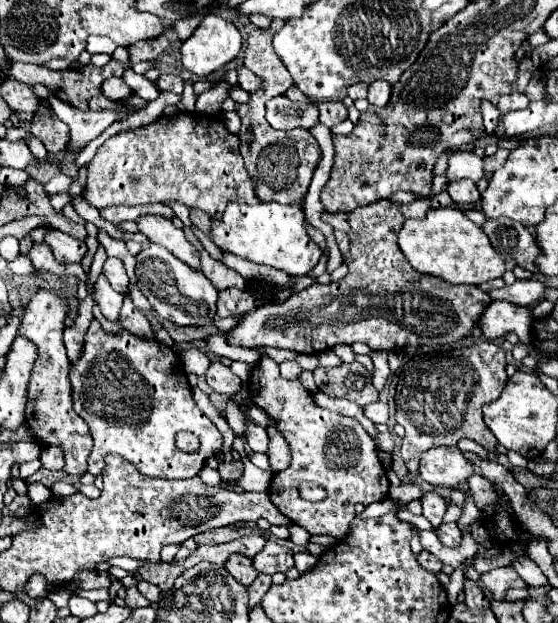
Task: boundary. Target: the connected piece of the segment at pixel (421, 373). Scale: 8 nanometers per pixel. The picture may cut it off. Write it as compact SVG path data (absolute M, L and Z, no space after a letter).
M492 342L410 358L402 366L396 384L396 422L406 428L400 452L408 470L418 474L422 452L438 446L456 446L462 438L478 442L488 452L496 452L498 440L484 422L482 406L500 398L506 382L504 348Z

